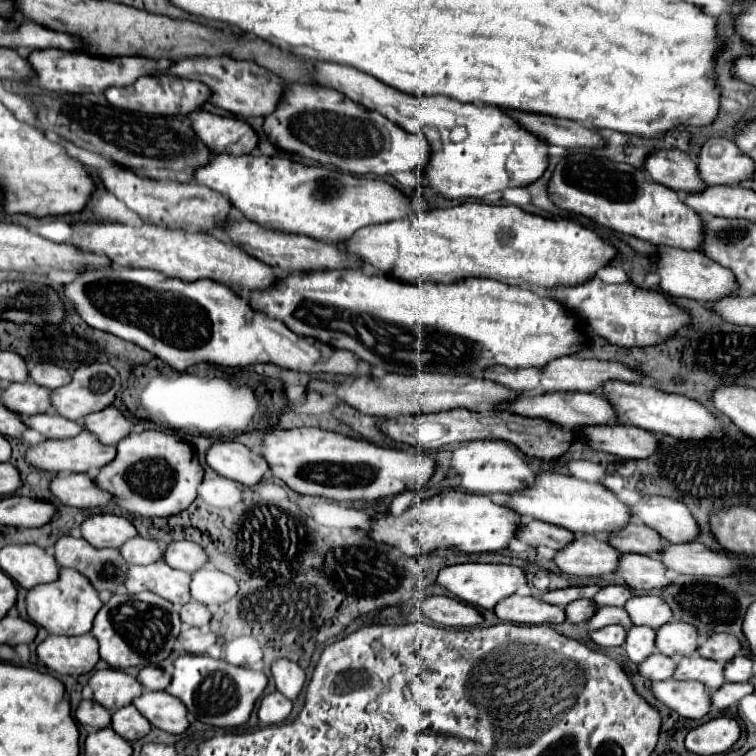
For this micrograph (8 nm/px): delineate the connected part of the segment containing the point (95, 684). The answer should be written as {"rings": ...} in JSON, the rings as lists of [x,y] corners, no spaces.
{"rings":[[[113,668],[93,672],[89,686],[93,688],[95,702],[111,712],[117,712],[121,706],[129,706],[133,698],[143,694],[143,686],[137,678]]]}

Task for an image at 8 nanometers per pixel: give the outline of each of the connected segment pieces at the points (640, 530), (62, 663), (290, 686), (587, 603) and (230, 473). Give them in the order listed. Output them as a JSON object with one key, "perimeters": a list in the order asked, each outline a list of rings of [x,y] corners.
{"perimeters":[[[[627,524],[623,530],[609,534],[611,546],[621,550],[623,554],[635,552],[635,554],[659,554],[665,546],[665,540],[651,530],[645,524]]],[[[93,634],[83,636],[47,636],[37,646],[39,660],[57,674],[89,674],[99,662],[97,640]]],[[[281,658],[281,660],[273,662],[271,672],[275,678],[277,690],[283,696],[287,696],[289,700],[297,700],[297,696],[301,694],[301,690],[305,686],[305,670],[299,664]]],[[[577,600],[577,602],[571,602],[565,612],[567,612],[569,622],[581,624],[581,622],[593,618],[593,614],[597,612],[597,604],[593,600]]],[[[235,440],[215,442],[207,452],[207,464],[217,474],[245,486],[259,484],[269,470],[269,464],[263,456],[251,452],[247,446]]]]}

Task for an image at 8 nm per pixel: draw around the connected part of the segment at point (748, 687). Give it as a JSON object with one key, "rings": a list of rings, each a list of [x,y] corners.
{"rings":[[[741,682],[741,684],[723,684],[719,690],[715,690],[711,696],[713,696],[713,706],[717,710],[725,710],[725,708],[731,708],[731,706],[737,706],[741,702],[743,696],[747,694],[753,694],[755,688],[753,684],[749,682]]]}

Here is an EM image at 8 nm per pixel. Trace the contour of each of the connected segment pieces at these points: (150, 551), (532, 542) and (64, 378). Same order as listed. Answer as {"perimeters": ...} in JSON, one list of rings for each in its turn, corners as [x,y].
{"perimeters":[[[[141,536],[127,540],[119,550],[121,550],[123,558],[129,564],[149,564],[149,562],[157,562],[157,560],[163,558],[163,552],[165,552],[155,540],[141,538]]],[[[531,520],[525,526],[521,526],[521,530],[517,532],[517,538],[529,546],[547,546],[557,552],[561,550],[561,546],[567,546],[569,542],[573,542],[575,534],[561,526]]],[[[37,364],[35,368],[31,368],[29,378],[39,386],[55,390],[59,386],[65,386],[69,382],[71,374],[65,368],[55,366],[55,364]]]]}

